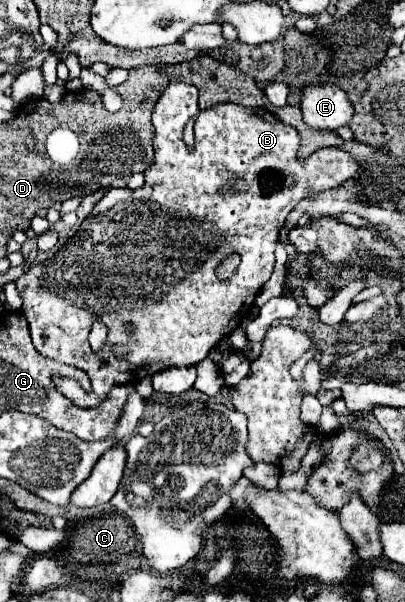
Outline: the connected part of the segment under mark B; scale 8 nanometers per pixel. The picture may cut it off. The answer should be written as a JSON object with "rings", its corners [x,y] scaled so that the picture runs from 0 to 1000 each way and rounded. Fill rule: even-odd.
{"rings":[[[420,138],[405,151],[405,158],[390,164],[390,174],[380,178],[380,188],[375,188],[375,204],[380,204],[380,248],[385,248],[385,257],[380,257],[380,274],[370,281],[360,281],[360,307],[351,314],[331,314],[331,317],[262,317],[262,324],[237,337],[232,350],[222,354],[222,360],[207,364],[207,370],[198,374],[193,387],[158,407],[143,414],[138,424],[128,424],[123,430],[94,437],[94,440],[79,440],[44,467],[44,487],[49,493],[59,497],[59,507],[54,507],[54,520],[59,527],[69,530],[74,537],[74,550],[79,550],[79,570],[84,576],[94,580],[99,590],[109,593],[123,593],[123,596],[138,596],[148,603],[168,603],[168,606],[183,606],[183,610],[198,610],[207,613],[217,623],[222,623],[222,633],[227,633],[227,648],[212,656],[212,666],[202,669],[207,676],[237,676],[242,674],[257,659],[267,656],[272,643],[281,643],[281,636],[341,636],[351,626],[360,623],[380,623],[400,613],[415,613],[415,610],[430,610],[430,606],[454,606],[454,610],[474,610],[484,603],[494,603],[499,596],[514,593],[519,580],[533,576],[558,556],[568,556],[602,530],[607,523],[617,520],[617,510],[627,507],[627,497],[632,490],[642,487],[647,473],[667,463],[672,457],[672,447],[677,447],[677,404],[681,404],[681,394],[686,394],[686,384],[691,377],[701,374],[711,354],[731,344],[731,337],[741,331],[751,331],[756,324],[765,321],[780,321],[780,317],[805,317],[805,314],[820,314],[820,311],[835,311],[844,307],[849,301],[859,301],[864,294],[874,294],[874,287],[884,284],[884,267],[849,248],[835,248],[835,244],[805,244],[805,248],[785,248],[775,251],[756,271],[736,271],[731,267],[731,251],[736,251],[736,241],[741,241],[741,231],[736,231],[736,221],[726,211],[711,211],[701,208],[696,201],[686,201],[677,191],[657,188],[657,181],[642,181],[642,178],[598,178],[598,174],[578,174],[578,171],[543,171],[543,174],[528,174],[519,181],[494,181],[484,178],[479,188],[464,188],[459,194],[449,191],[449,201],[444,201],[444,211],[435,214],[430,208],[430,148],[469,148],[464,141],[454,138]],[[464,198],[479,198],[479,224],[484,224],[484,234],[479,234],[479,248],[469,254],[464,241],[454,238],[449,231],[449,208],[464,201]],[[563,420],[588,420],[598,424],[598,437],[583,450],[583,457],[568,463],[568,467],[543,467],[528,453],[533,440],[563,424]],[[237,530],[252,530],[262,540],[267,540],[267,573],[262,580],[252,583],[227,583],[222,580],[222,570],[217,570],[217,553],[222,553],[222,543]],[[321,533],[331,540],[331,553],[326,560],[311,556],[306,550],[306,537]],[[291,570],[306,570],[316,576],[316,590],[306,593],[286,593],[277,576],[291,573]]]}

